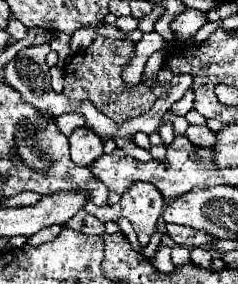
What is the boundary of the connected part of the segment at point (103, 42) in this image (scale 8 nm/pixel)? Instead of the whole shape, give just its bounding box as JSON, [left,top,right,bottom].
[63,35,155,121]

